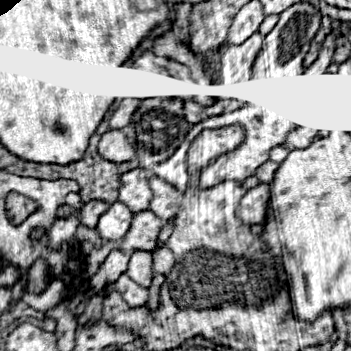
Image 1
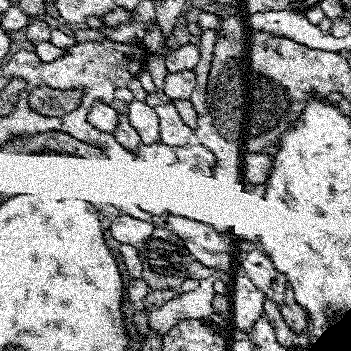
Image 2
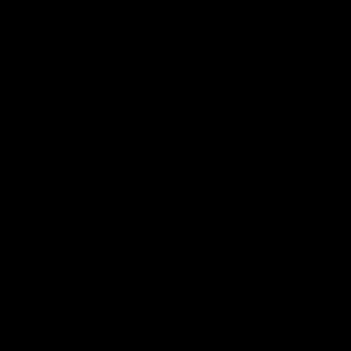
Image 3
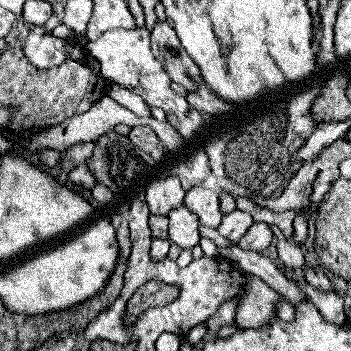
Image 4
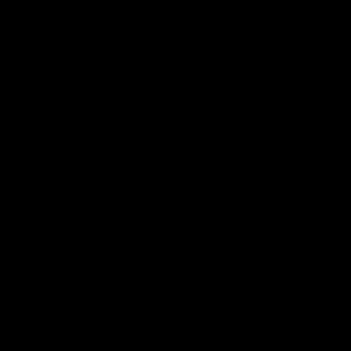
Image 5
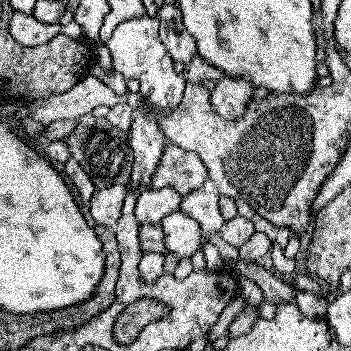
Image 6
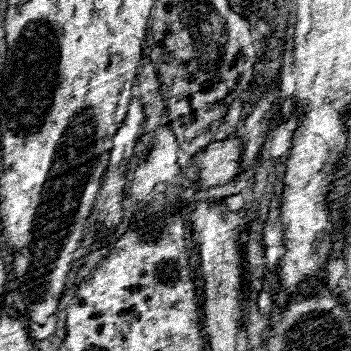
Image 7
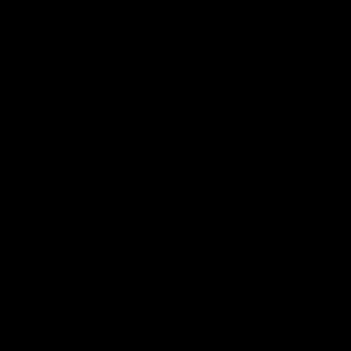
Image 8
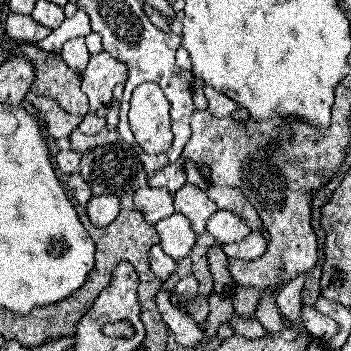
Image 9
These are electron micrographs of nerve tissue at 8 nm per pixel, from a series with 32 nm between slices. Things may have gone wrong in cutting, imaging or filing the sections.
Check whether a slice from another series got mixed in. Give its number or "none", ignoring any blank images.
7

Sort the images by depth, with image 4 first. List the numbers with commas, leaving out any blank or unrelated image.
4, 6, 2, 1, 9

